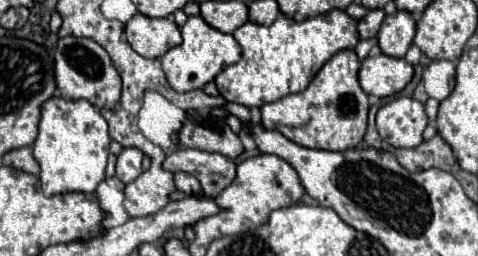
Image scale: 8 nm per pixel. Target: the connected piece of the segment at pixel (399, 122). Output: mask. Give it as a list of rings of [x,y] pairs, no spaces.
[[[395,98],[377,112],[377,132],[393,148],[417,148],[425,126],[425,108],[415,98]]]

